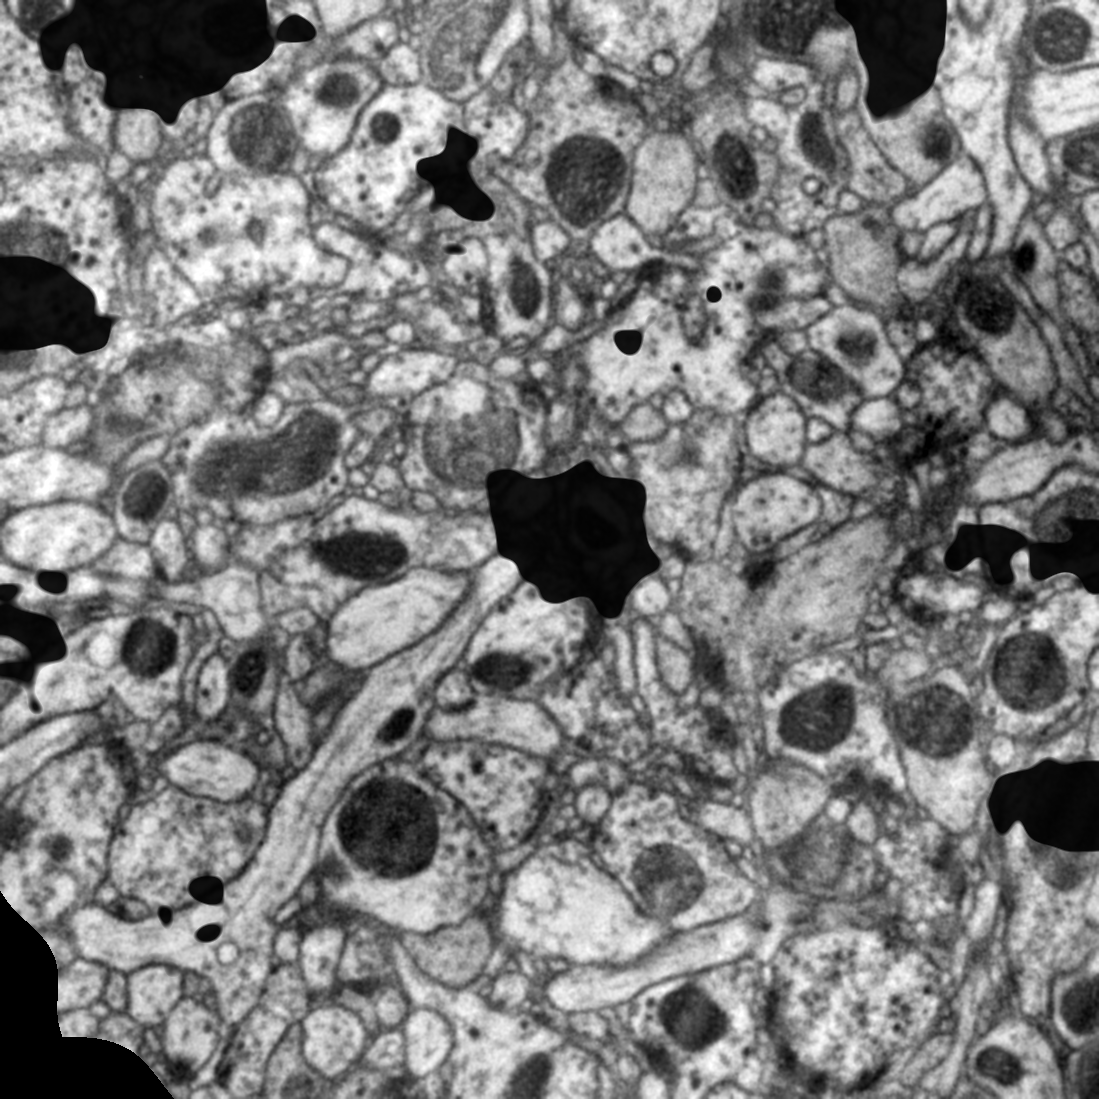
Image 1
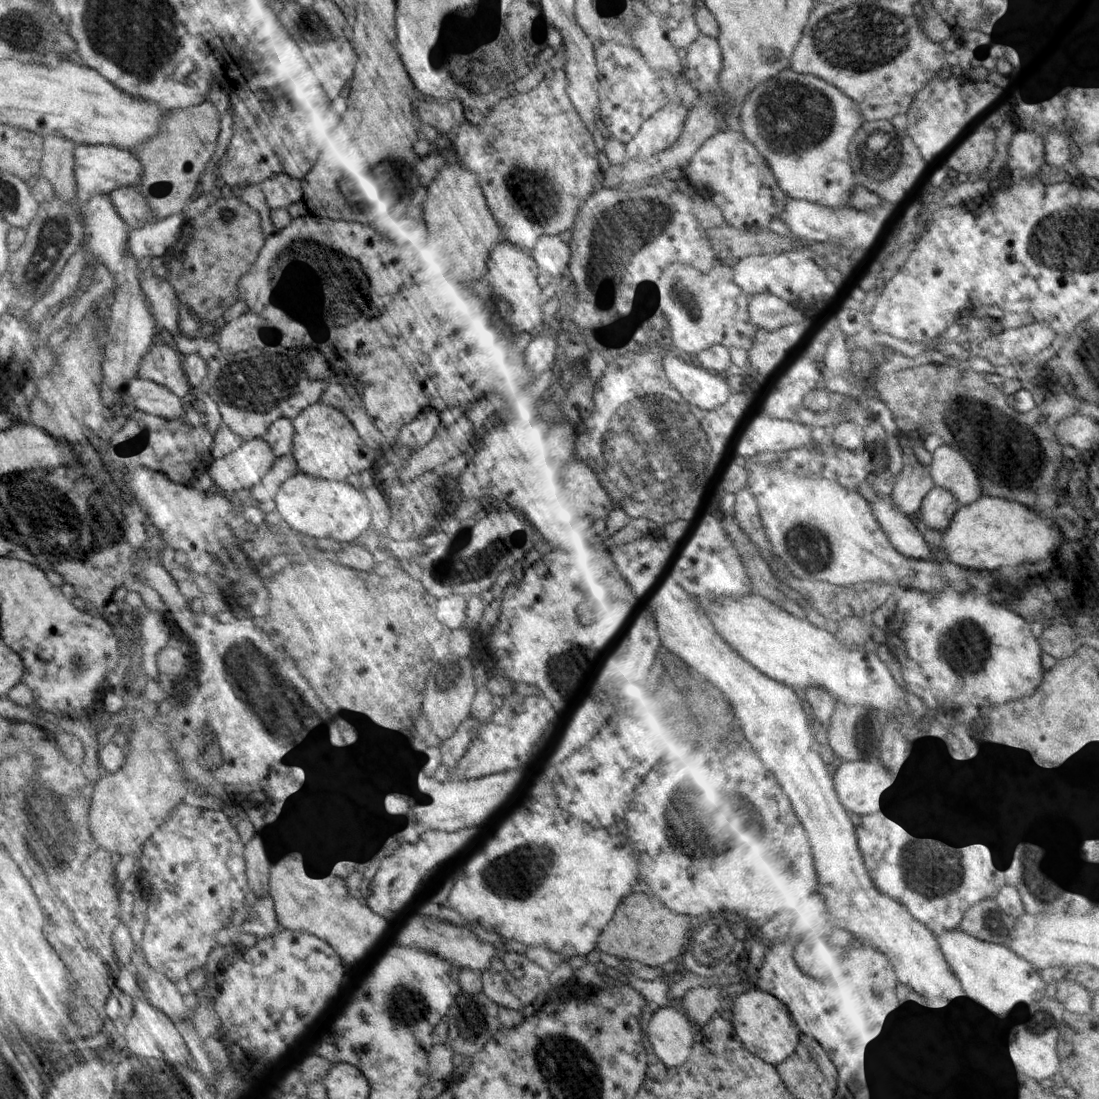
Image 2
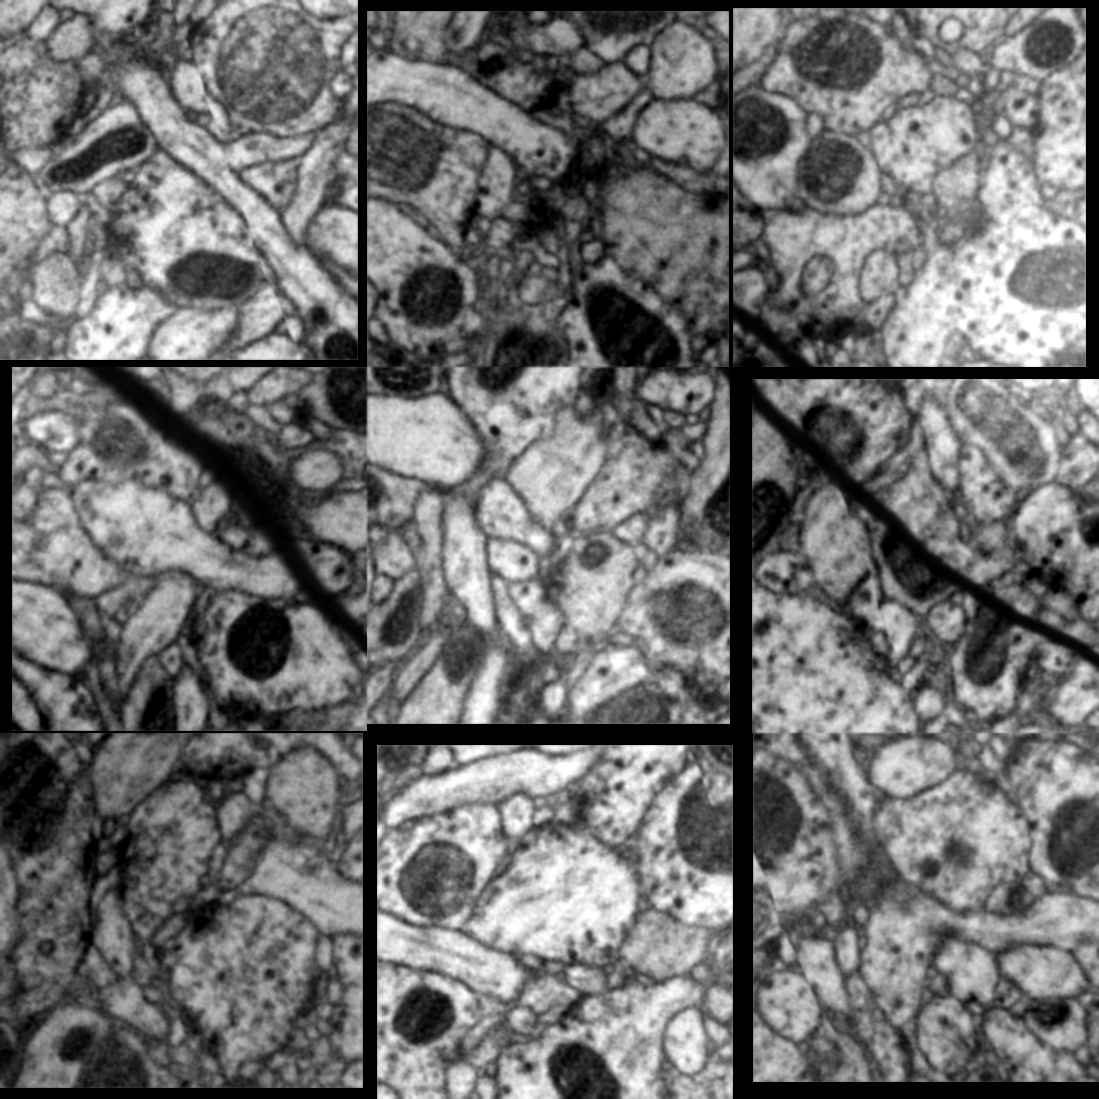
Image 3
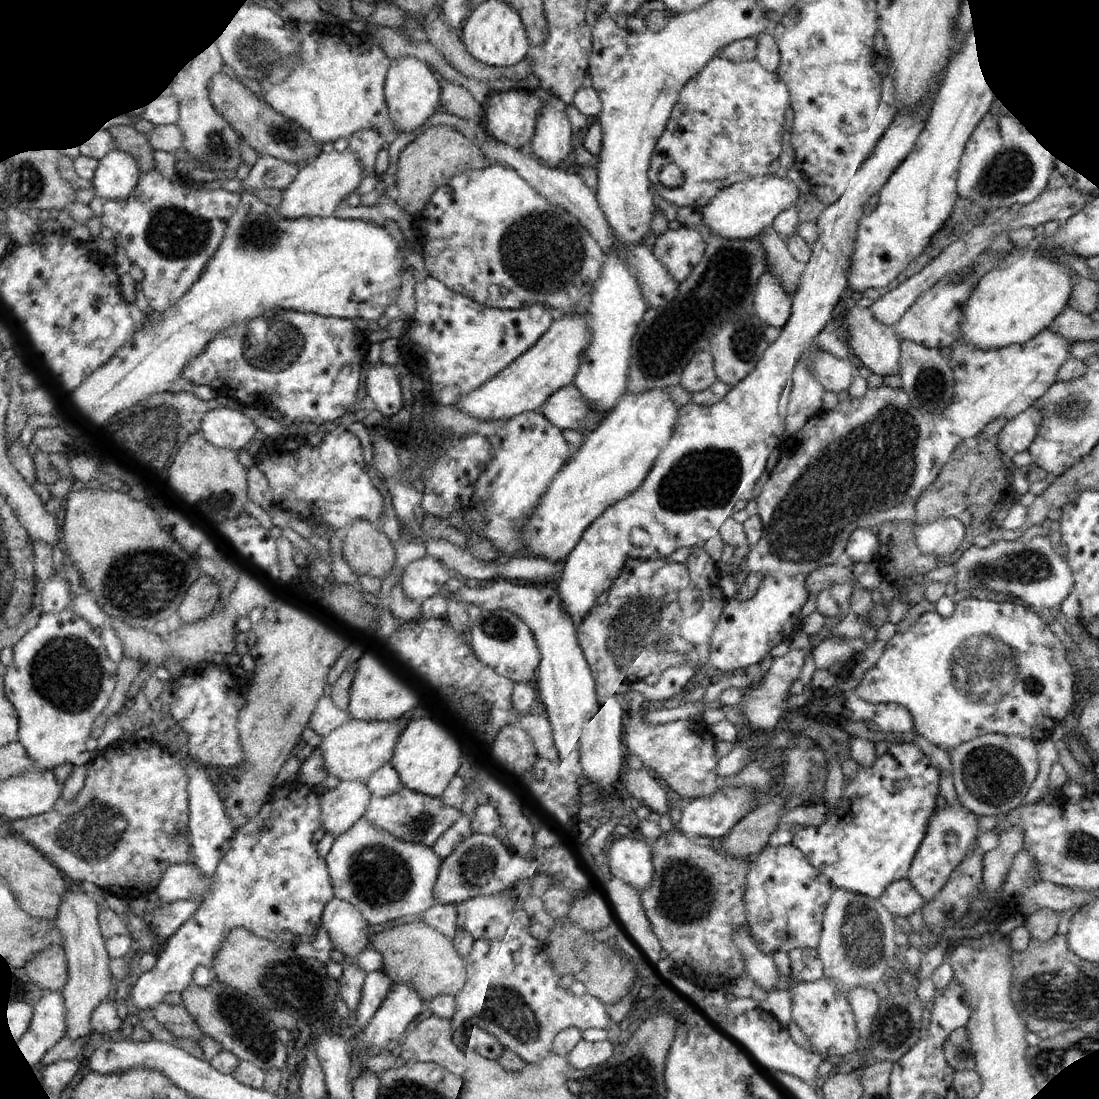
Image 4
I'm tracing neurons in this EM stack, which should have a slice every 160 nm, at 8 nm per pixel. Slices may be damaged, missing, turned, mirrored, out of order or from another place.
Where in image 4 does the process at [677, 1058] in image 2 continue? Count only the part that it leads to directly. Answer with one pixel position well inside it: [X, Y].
[411, 94]

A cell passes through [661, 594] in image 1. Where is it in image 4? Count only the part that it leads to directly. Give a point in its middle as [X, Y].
[421, 578]

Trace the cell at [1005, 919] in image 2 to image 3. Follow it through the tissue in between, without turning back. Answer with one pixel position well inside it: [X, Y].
[1004, 899]

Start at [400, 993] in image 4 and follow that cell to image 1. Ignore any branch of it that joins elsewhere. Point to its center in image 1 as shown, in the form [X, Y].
[960, 187]

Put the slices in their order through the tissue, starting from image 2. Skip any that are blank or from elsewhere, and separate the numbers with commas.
2, 3, 1, 4

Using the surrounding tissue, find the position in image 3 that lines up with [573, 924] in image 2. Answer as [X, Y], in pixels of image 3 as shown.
[600, 939]

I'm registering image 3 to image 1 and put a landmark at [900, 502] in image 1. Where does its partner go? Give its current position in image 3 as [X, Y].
[557, 128]

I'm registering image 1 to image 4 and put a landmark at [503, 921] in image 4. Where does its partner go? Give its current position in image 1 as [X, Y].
[767, 249]

